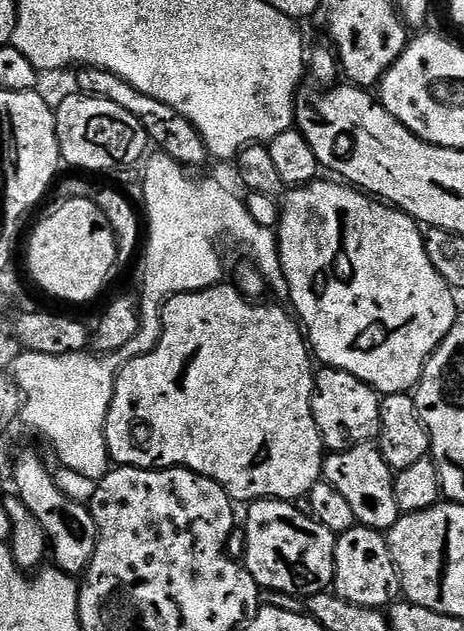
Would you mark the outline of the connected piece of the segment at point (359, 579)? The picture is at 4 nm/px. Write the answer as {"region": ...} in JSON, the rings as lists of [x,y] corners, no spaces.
{"region":[[[355,524],[348,532],[337,535],[332,590],[338,597],[348,600],[348,604],[373,610],[382,610],[399,601],[402,581],[383,531]]]}

